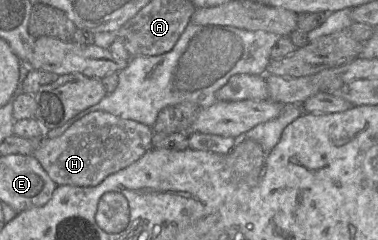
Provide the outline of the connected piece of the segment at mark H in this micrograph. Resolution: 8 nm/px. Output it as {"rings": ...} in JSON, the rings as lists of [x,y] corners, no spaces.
{"rings":[[[93,111],[73,123],[61,136],[57,138],[42,137],[33,156],[58,186],[96,186],[109,175],[139,160],[152,147],[153,134],[152,127],[140,122],[120,118],[105,111]]]}

